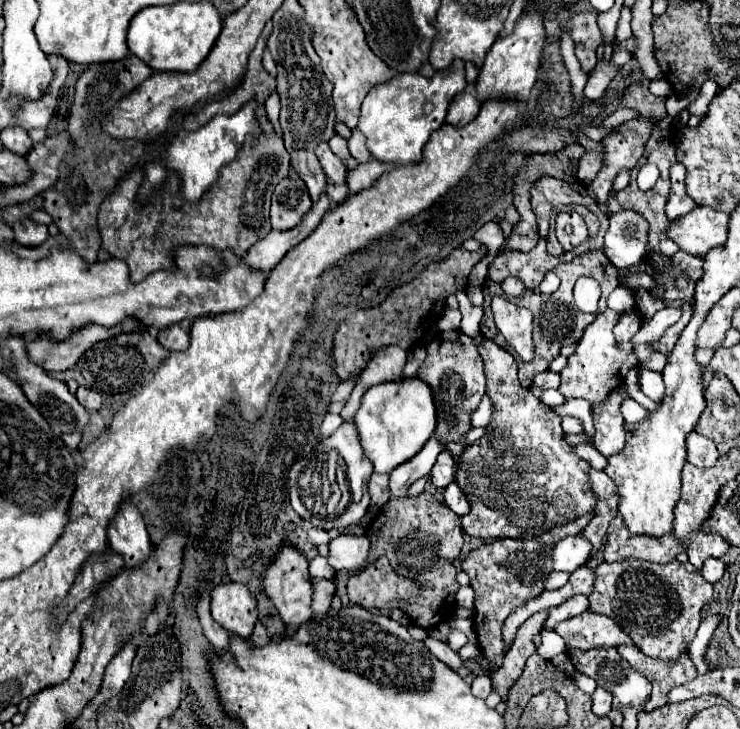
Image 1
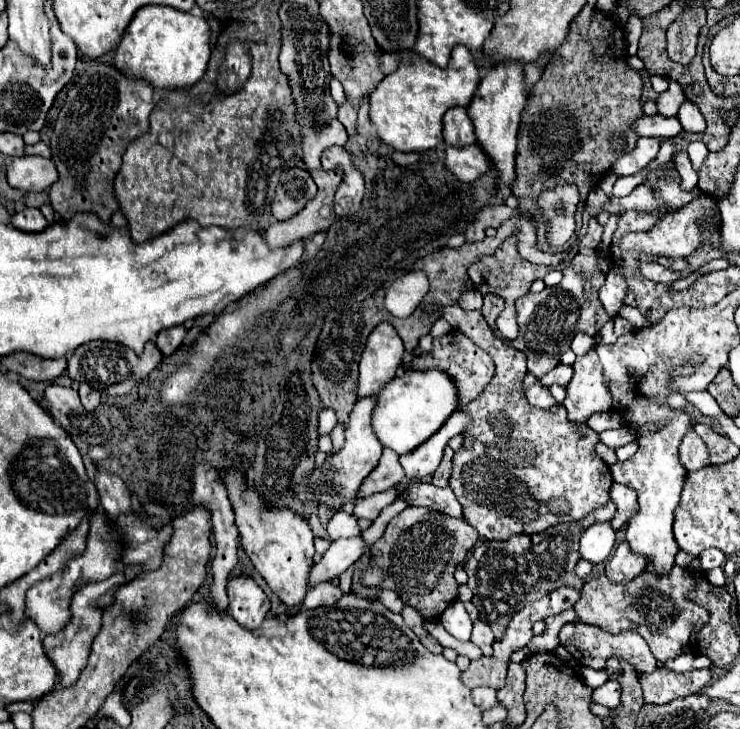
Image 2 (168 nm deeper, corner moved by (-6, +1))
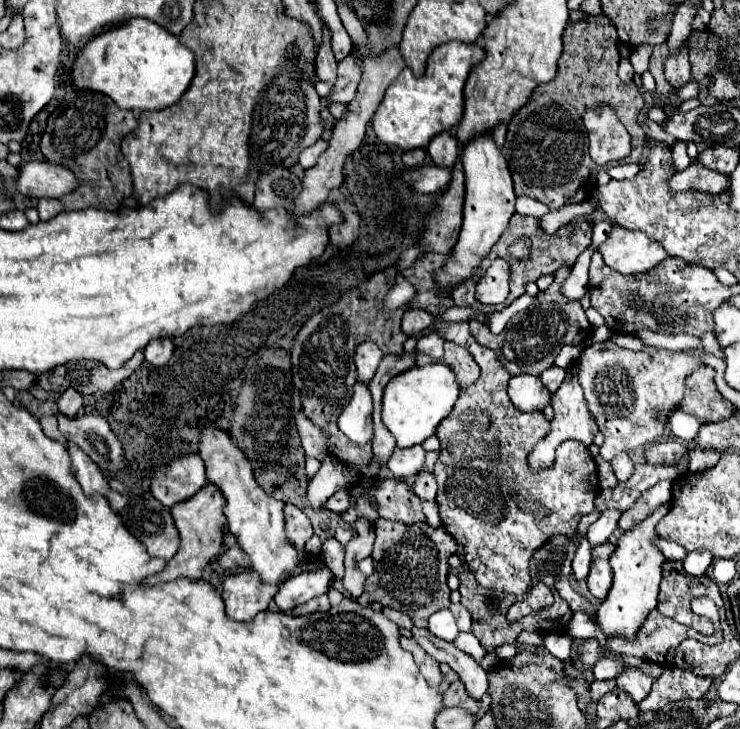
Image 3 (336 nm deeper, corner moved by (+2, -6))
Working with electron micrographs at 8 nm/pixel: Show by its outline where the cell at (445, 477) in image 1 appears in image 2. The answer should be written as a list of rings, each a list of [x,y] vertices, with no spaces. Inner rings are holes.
[[[447,446],[447,448],[445,448],[445,454],[443,454],[443,460],[441,460],[439,468],[437,468],[437,470],[435,470],[435,474],[433,474],[431,484],[441,486],[441,488],[449,486],[449,476],[451,476],[451,460],[453,460],[453,450]]]

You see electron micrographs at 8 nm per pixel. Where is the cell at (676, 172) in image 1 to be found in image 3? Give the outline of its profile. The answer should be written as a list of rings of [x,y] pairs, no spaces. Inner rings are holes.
[[[683,141],[675,143],[671,147],[671,153],[673,153],[673,167],[675,167],[675,171],[685,171],[691,165],[691,159],[689,159],[689,155],[685,151],[685,143]]]

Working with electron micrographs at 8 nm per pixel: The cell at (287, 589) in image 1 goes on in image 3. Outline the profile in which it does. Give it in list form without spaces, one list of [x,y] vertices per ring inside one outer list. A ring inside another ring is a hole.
[[[211,427],[207,429],[207,433],[203,433],[203,441],[199,443],[199,455],[205,461],[209,483],[213,483],[227,501],[223,511],[227,517],[229,533],[233,533],[239,547],[247,553],[251,561],[251,571],[257,573],[263,583],[279,585],[283,579],[289,579],[299,565],[299,551],[285,535],[285,503],[263,493],[263,489],[253,479],[249,461],[221,429]]]

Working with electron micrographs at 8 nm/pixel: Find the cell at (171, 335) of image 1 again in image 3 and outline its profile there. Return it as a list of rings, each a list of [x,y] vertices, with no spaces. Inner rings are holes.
[[[157,339],[145,347],[145,361],[151,365],[165,365],[173,355],[173,341],[171,339]]]

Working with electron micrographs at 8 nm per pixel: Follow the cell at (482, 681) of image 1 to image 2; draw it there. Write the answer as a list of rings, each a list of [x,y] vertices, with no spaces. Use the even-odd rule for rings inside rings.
[[[483,686],[483,688],[475,688],[473,692],[471,692],[471,696],[473,696],[473,702],[477,704],[477,706],[481,706],[481,710],[489,710],[489,708],[493,708],[493,706],[497,706],[497,698],[495,698],[495,690],[491,690],[491,688],[487,688],[487,686]]]

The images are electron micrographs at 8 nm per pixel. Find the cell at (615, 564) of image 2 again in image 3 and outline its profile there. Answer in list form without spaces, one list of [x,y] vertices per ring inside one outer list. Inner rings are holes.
[[[607,541],[607,545],[601,545],[599,549],[595,549],[593,561],[591,561],[591,571],[587,575],[589,591],[601,601],[607,597],[607,593],[611,589],[611,581],[613,581],[609,557],[611,557],[611,543]]]

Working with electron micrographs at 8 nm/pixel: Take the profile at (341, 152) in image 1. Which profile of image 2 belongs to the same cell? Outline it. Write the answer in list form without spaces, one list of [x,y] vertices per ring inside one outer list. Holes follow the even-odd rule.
[[[343,102],[339,106],[339,110],[337,110],[337,118],[347,128],[349,134],[355,134],[355,126],[353,126],[353,124],[357,124],[357,110],[355,110],[355,106],[351,106],[349,102]]]

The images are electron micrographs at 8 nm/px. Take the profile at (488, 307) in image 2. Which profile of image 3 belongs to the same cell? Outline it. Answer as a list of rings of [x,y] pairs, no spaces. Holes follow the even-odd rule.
[[[561,267],[555,273],[555,281],[551,283],[551,287],[547,291],[541,291],[537,295],[535,303],[527,311],[521,311],[515,317],[511,317],[511,321],[499,335],[493,335],[489,331],[489,327],[477,319],[469,321],[473,337],[481,345],[493,349],[497,353],[499,361],[509,369],[511,375],[521,375],[521,373],[541,375],[545,369],[549,369],[553,365],[555,357],[559,355],[559,351],[565,345],[579,345],[581,341],[587,339],[587,335],[591,335],[593,329],[585,317],[585,309],[581,307],[581,301],[567,299],[561,293],[563,281],[571,275],[571,269],[573,267]]]

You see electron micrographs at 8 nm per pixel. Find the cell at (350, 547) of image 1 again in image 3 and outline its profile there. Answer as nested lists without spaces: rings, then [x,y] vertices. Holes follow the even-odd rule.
[[[327,567],[311,571],[311,573],[293,575],[285,583],[281,583],[273,601],[277,603],[277,607],[281,611],[293,609],[293,607],[297,607],[297,605],[301,605],[313,597],[325,595],[329,591],[331,579],[333,579],[333,573]]]

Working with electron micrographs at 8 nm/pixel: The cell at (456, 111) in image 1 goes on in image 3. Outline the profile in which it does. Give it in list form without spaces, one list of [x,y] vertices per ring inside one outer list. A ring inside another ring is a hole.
[[[443,131],[431,139],[427,151],[429,151],[435,165],[453,167],[459,157],[459,141],[449,131]]]

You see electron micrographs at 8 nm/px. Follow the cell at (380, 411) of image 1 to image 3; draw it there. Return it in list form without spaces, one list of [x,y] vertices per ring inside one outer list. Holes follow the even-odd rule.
[[[431,363],[425,367],[413,367],[405,373],[399,373],[389,381],[383,393],[383,411],[381,419],[389,433],[395,437],[401,449],[421,445],[425,439],[435,435],[439,423],[451,413],[459,395],[459,385],[451,369],[441,363]]]

